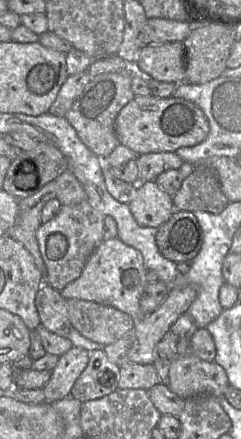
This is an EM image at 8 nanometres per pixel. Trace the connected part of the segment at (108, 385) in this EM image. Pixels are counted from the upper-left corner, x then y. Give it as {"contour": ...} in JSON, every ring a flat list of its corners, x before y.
{"contour":[[103,349,90,352,85,370,75,381,71,395,73,398,87,402,100,399,118,389,120,367,112,363]]}

